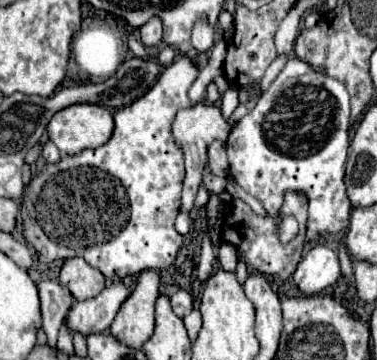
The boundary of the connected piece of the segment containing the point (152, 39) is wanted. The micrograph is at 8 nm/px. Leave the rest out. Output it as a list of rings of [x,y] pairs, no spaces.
[[[153,17],[147,25],[143,25],[139,29],[139,33],[141,33],[141,41],[145,47],[157,47],[161,43],[161,37],[163,37],[161,21],[157,17]]]

